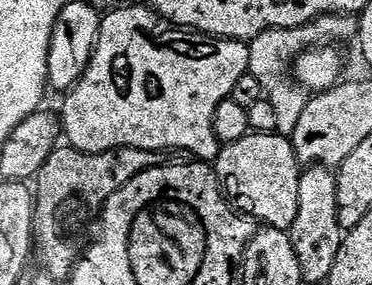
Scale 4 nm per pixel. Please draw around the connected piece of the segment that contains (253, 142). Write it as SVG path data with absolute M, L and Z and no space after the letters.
M256 132L240 138L240 142L225 145L218 153L218 159L212 164L214 175L235 212L268 228L290 229L296 222L296 210L300 206L300 178L302 177L298 156L293 143L282 134Z

